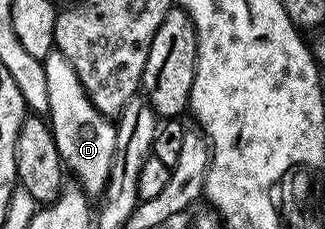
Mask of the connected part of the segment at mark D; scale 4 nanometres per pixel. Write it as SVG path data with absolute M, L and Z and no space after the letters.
M53 51L42 58L42 62L47 88L46 116L63 160L63 168L70 176L71 173L75 176L74 184L88 198L102 198L109 183L109 171L113 171L113 155L117 151L116 122L93 107L85 87L81 87L81 79L77 79L77 71L73 71L73 63L69 63L65 55Z

